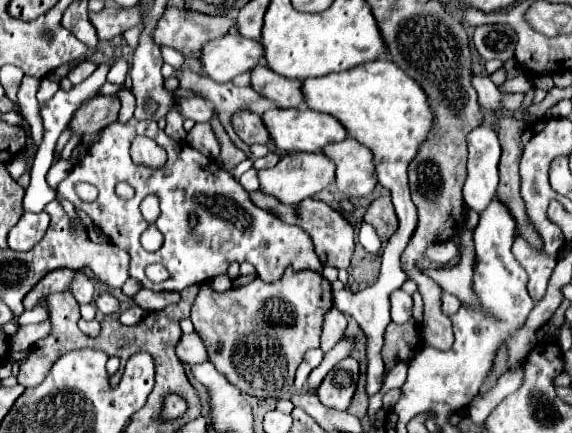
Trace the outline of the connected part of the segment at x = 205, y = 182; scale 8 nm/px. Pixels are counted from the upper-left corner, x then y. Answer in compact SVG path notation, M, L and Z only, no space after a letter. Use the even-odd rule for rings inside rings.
M130 118L126 124L114 120L102 132L98 142L94 142L86 158L74 164L70 174L60 182L58 190L64 198L72 200L74 206L80 206L92 222L96 222L108 242L124 248L130 254L130 276L136 278L148 290L184 290L190 284L202 284L204 280L212 280L218 274L226 274L230 262L250 260L264 282L274 282L282 278L286 266L294 266L296 270L314 270L322 272L322 262L314 252L312 240L300 232L298 226L284 224L270 212L254 206L248 198L248 192L222 170L212 158L204 156L190 144L182 144L172 140L154 120L136 120ZM136 136L148 136L158 146L168 152L168 160L162 168L148 168L132 162L130 144ZM78 182L88 182L98 188L98 200L86 204L78 198L74 186ZM128 182L136 194L130 200L124 200L116 194L116 184ZM148 194L158 196L160 200L160 216L154 222L156 228L164 236L164 246L156 252L146 252L140 244L140 234L148 228L148 222L140 214L142 198ZM190 216L198 218L196 228L190 228ZM300 232L300 234L288 234ZM200 240L200 246L198 246ZM148 264L162 264L168 270L168 280L162 284L154 284L146 278L144 268Z

